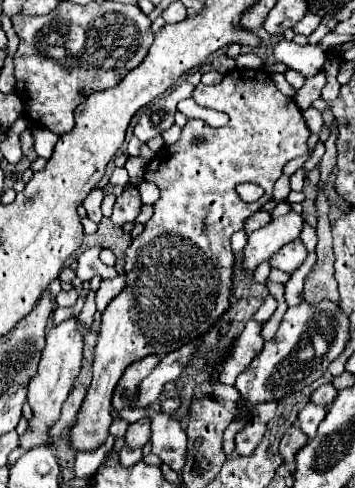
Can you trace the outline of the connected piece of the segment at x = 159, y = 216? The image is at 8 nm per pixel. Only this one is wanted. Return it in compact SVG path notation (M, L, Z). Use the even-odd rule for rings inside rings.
M232 69L218 85L198 83L192 99L200 107L228 113L230 123L214 129L202 119L188 119L188 123L182 127L180 139L168 149L160 149L146 167L144 181L156 183L162 195L154 203L154 215L146 223L144 233L134 237L132 245L126 249L124 269L128 283L124 291L102 313L98 343L94 347L94 379L78 411L76 425L72 427L72 445L76 451L98 449L104 443L112 423L112 391L130 363L148 355L164 357L166 353L196 341L198 337L206 335L208 329L228 309L234 265L230 235L240 231L244 221L272 199L272 187L282 175L282 167L290 159L306 155L308 151L306 141L310 137L310 129L302 117L300 107L292 97L282 95L276 89L272 77L264 71ZM196 137L202 137L204 143L194 145ZM238 183L256 183L264 189L264 195L254 203L246 203L236 193Z

